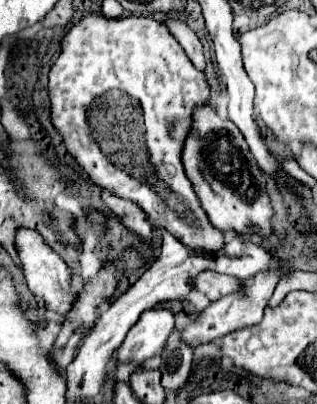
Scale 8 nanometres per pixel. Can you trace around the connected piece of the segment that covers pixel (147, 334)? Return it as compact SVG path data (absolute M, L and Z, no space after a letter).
M155 307L143 311L139 321L127 333L123 345L117 349L113 363L129 363L137 359L139 365L143 365L149 357L161 351L173 327L175 327L175 315L169 309Z

